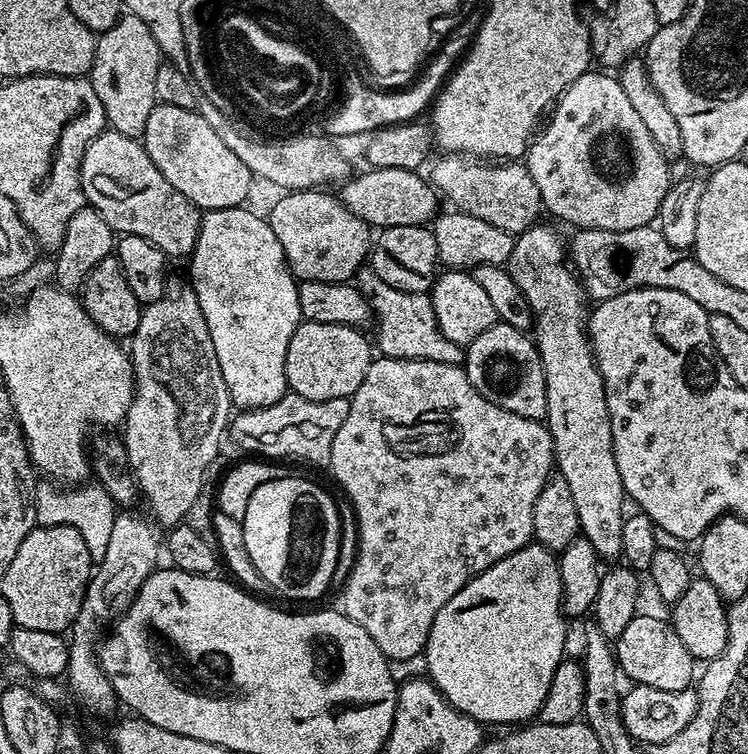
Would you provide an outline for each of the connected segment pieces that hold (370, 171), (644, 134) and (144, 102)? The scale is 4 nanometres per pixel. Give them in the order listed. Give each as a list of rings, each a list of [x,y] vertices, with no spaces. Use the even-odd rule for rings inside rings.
[[[368,168],[361,176],[353,175],[343,181],[338,199],[348,209],[373,229],[389,228],[390,226],[414,226],[415,224],[427,225],[437,215],[436,200],[438,193],[427,179],[420,177],[419,171],[410,168]]]
[[[599,71],[581,74],[555,101],[547,117],[548,125],[546,120],[528,145],[526,167],[530,178],[534,178],[534,186],[538,186],[541,205],[558,219],[573,224],[573,229],[634,230],[655,221],[662,198],[666,198],[670,187],[670,160],[654,146],[654,138],[650,138],[642,118],[638,118],[634,106],[630,106],[619,79],[607,71]]]
[[[121,15],[110,30],[99,33],[90,79],[98,102],[104,107],[107,127],[118,134],[143,137],[150,110],[158,103],[154,94],[154,77],[162,63],[160,47],[142,18]]]

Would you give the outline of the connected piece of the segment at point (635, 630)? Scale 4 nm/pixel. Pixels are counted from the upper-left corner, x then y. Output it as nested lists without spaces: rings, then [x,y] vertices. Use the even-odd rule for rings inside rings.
[[[638,614],[630,626],[626,626],[626,630],[615,637],[614,651],[621,673],[632,684],[654,686],[654,690],[686,690],[693,687],[697,665],[667,619],[659,620],[656,616]]]

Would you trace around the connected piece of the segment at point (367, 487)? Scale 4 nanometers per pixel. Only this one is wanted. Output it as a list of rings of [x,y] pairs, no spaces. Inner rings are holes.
[[[389,356],[373,359],[366,370],[366,378],[362,378],[362,386],[358,386],[350,398],[350,411],[334,437],[334,446],[330,450],[330,471],[333,478],[344,487],[344,492],[356,511],[356,524],[360,527],[360,549],[356,552],[348,585],[344,588],[344,615],[358,622],[358,626],[362,626],[362,630],[366,630],[366,634],[378,642],[378,650],[382,650],[389,661],[412,660],[415,656],[417,659],[423,653],[430,626],[434,618],[438,618],[438,610],[442,610],[442,606],[446,606],[446,602],[450,602],[450,598],[454,598],[454,594],[458,594],[466,582],[494,566],[494,562],[533,543],[534,502],[538,502],[542,486],[546,486],[553,475],[555,463],[554,442],[548,433],[547,423],[522,418],[522,414],[510,414],[510,410],[502,410],[502,406],[494,406],[494,402],[482,398],[482,394],[470,386],[470,378],[466,378],[460,364],[399,360]]]

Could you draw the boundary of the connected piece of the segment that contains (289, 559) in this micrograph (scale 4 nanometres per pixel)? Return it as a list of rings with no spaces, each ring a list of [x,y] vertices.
[[[282,474],[278,479],[266,482],[266,486],[258,486],[258,490],[254,490],[254,495],[250,497],[250,506],[246,506],[246,518],[242,523],[246,534],[246,550],[250,550],[250,562],[254,562],[258,574],[262,574],[262,578],[273,593],[281,592],[292,600],[316,600],[327,590],[328,583],[336,572],[336,563],[340,560],[340,512],[336,509],[335,502],[314,481],[303,480],[300,476]]]

